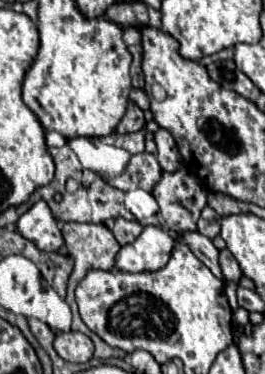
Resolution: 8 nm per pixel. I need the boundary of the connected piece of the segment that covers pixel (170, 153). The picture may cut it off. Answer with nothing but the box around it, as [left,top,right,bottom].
[155,129,181,171]

